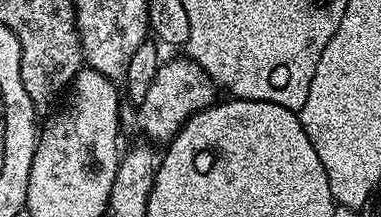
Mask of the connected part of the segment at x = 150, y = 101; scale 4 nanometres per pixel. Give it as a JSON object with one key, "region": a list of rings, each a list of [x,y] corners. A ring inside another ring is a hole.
{"region":[[[177,58],[173,60],[173,72],[163,72],[159,68],[156,79],[157,88],[149,88],[141,105],[135,108],[137,124],[153,140],[168,142],[185,127],[186,121],[195,113],[212,107],[216,101],[216,83],[192,59]]]}

